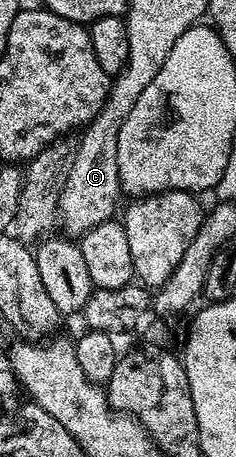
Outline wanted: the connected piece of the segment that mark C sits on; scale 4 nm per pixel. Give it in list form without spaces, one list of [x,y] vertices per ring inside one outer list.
[[[131,32],[131,42],[127,42],[127,64],[112,79],[109,95],[93,121],[84,127],[80,135],[81,143],[72,155],[69,163],[69,175],[67,184],[61,193],[59,200],[59,226],[70,239],[80,239],[91,228],[110,221],[114,217],[113,209],[117,206],[117,194],[122,193],[121,181],[119,180],[119,128],[123,120],[135,108],[135,100],[143,92],[151,80],[159,73],[159,68],[167,60],[171,48],[175,48],[175,39],[171,42],[167,38],[153,38],[153,42],[139,40],[141,32]]]

